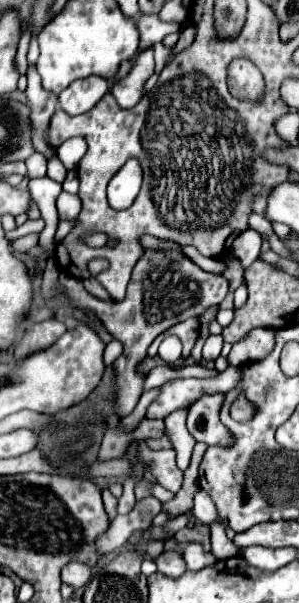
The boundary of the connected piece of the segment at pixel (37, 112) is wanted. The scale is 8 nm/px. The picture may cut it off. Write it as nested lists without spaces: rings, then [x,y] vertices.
[[[29,65],[27,67],[27,79],[29,79],[29,85],[27,85],[27,101],[31,105],[31,121],[33,121],[33,145],[37,145],[37,151],[43,153],[45,157],[51,153],[49,147],[45,145],[43,141],[43,129],[47,127],[51,115],[55,113],[57,109],[57,97],[53,97],[51,93],[45,93],[41,89],[41,79],[39,79],[39,73],[35,65]]]

